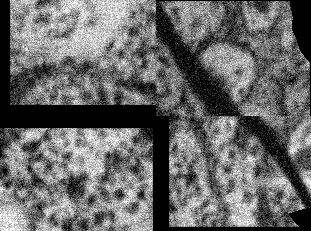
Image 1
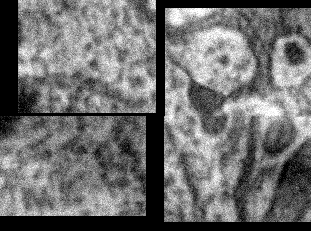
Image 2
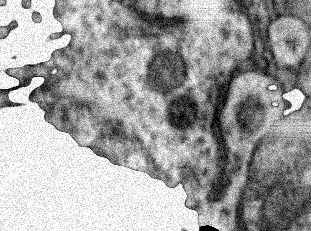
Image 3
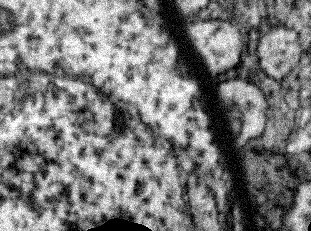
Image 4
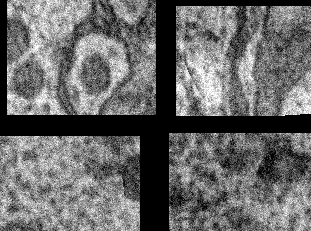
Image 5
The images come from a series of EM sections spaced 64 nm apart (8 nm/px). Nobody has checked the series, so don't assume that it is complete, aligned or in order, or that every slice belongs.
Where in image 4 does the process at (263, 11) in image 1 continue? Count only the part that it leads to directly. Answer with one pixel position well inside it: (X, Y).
(281, 55)

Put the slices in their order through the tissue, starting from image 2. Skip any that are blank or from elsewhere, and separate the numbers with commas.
2, 1, 3, 5, 4

